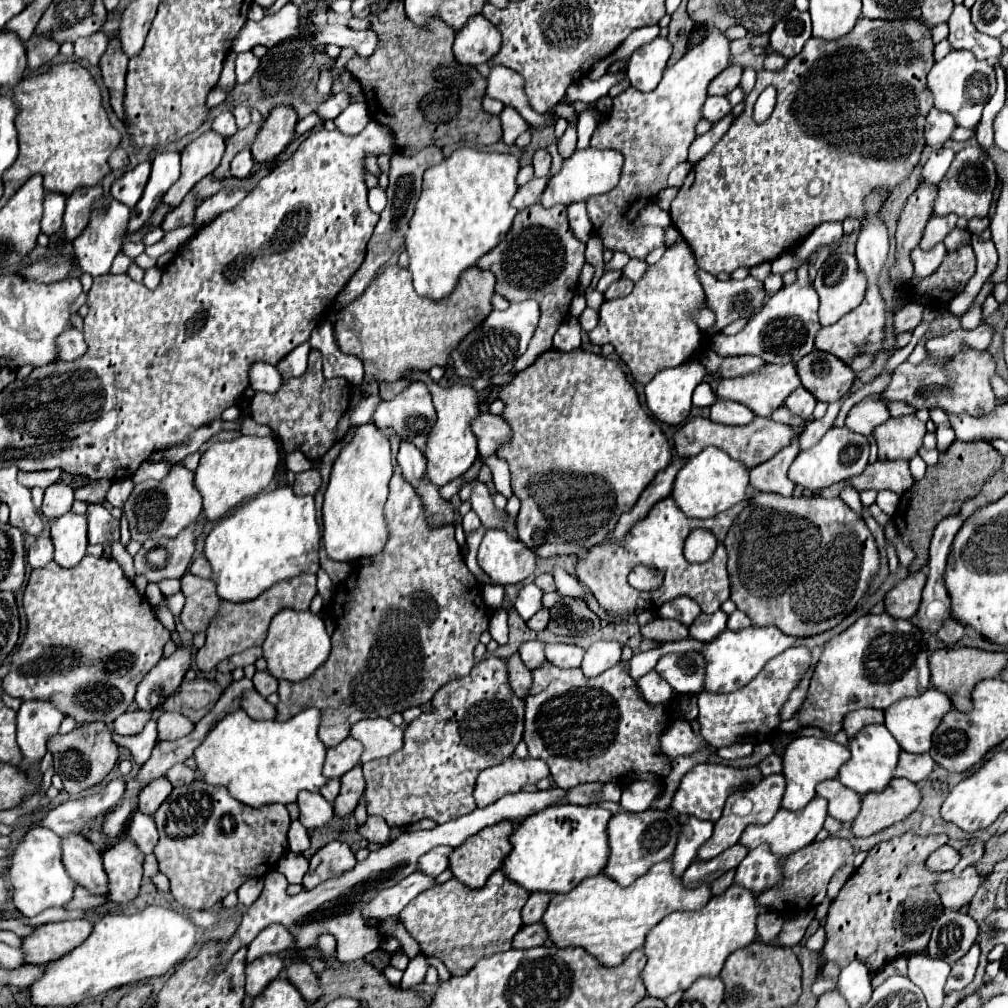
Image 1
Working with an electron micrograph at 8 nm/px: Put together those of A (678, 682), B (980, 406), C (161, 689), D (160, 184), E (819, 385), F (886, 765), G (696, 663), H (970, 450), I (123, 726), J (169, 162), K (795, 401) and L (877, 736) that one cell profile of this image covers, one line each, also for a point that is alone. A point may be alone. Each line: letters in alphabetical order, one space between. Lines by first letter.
A G
B
C
D J
E
F L
H
I
K

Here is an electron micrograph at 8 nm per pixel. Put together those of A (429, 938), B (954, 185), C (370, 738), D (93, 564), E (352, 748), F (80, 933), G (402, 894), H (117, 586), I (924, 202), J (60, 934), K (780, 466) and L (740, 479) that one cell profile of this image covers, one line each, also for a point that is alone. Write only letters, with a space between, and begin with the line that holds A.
A
B
C
D H
E
F J
G
I
K
L

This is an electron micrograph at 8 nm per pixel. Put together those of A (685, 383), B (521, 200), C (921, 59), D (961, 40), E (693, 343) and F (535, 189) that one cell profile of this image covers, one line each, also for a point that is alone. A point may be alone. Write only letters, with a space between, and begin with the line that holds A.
A
B F
C
D
E

